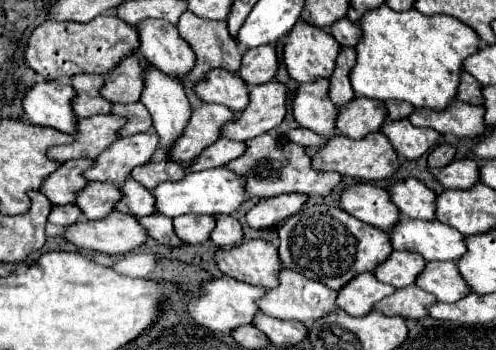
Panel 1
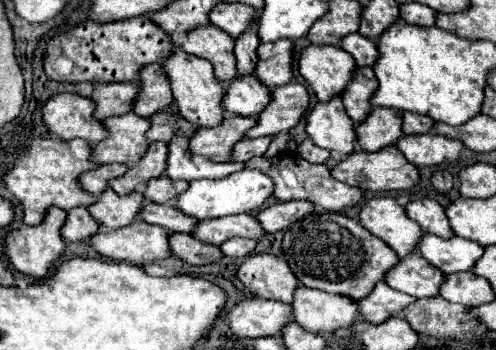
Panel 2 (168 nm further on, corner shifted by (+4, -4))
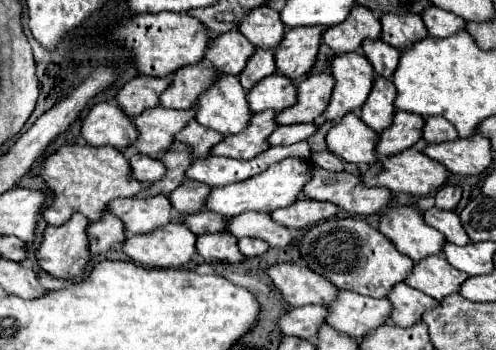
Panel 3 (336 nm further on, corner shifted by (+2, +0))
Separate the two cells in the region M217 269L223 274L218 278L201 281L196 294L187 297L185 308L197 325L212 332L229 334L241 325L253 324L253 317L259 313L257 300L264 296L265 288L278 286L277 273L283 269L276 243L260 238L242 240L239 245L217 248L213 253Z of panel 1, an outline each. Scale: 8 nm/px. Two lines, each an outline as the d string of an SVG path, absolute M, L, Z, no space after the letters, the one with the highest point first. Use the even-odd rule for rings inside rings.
M260 238L217 248L213 260L223 275L265 288L278 286L277 273L283 269L276 243Z
M226 275L201 281L199 287L196 294L188 295L190 300L188 297L186 299L185 308L188 315L197 325L212 332L226 334L240 328L241 325L253 324L253 317L259 313L255 301L260 300L265 293L265 287L250 285Z

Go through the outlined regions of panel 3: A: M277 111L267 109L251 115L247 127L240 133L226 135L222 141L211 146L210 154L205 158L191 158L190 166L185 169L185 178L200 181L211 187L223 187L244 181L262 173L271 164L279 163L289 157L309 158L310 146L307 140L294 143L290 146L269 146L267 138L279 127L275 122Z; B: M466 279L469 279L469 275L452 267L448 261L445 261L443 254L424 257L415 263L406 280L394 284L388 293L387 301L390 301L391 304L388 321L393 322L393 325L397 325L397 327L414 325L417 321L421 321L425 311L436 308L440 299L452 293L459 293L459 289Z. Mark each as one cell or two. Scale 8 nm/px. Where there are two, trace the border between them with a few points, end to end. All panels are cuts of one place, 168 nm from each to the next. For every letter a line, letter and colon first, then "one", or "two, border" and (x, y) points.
A: two, border (269, 148), (248, 159), (235, 159), (228, 156), (210, 154)
B: two, border (402, 282), (413, 288), (418, 288), (439, 301)

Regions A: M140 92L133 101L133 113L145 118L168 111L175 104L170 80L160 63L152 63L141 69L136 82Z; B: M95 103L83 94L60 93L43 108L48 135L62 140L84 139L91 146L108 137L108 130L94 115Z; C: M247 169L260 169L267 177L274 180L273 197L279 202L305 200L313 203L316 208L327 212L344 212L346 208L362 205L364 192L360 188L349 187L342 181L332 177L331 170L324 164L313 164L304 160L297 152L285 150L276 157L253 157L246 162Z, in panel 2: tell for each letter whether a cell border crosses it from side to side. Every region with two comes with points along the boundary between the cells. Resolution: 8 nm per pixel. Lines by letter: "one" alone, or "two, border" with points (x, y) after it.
A: one
B: one
C: one

